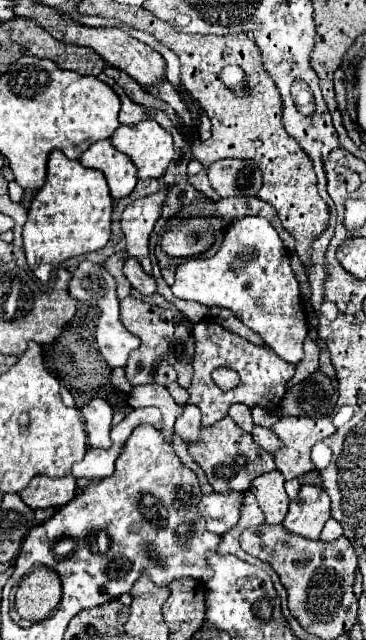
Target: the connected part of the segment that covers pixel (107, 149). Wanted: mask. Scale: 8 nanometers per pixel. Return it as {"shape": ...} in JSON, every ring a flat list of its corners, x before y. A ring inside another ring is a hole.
{"shape":[[110,140,94,142,94,146,90,146,80,156,80,162,86,168,98,168,100,172,104,172,108,186,110,186,110,194,114,200,126,198,138,182,134,162,126,154,118,152,110,144]]}

